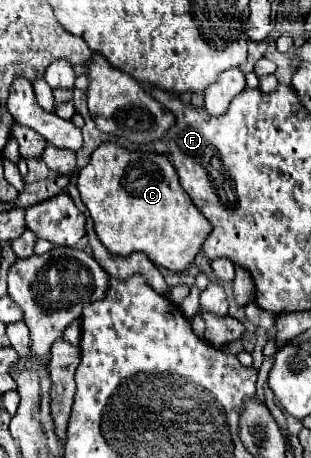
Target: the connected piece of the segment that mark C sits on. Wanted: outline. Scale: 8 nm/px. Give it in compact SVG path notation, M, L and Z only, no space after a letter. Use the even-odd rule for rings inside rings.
M103 142L93 152L89 164L79 170L77 186L81 200L93 218L95 232L111 254L127 256L131 252L145 252L157 266L173 272L183 272L193 262L211 232L209 220L195 208L195 204L191 204L189 194L181 188L177 170L169 162L169 158L157 152L133 152L117 142Z

